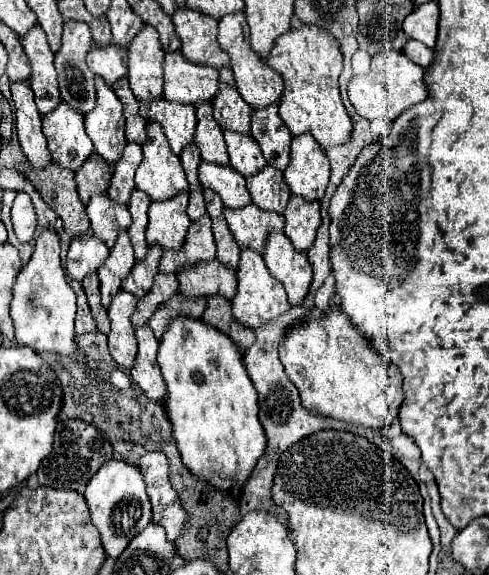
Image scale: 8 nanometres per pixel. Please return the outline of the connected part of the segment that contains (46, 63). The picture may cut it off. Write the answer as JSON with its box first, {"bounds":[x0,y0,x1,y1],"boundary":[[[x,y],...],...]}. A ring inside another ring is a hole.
{"bounds":[21,25,59,113],"boundary":[[[39,25],[31,27],[23,37],[21,45],[31,63],[31,77],[29,85],[35,93],[35,103],[41,113],[49,113],[59,103],[59,87],[57,87],[57,73],[53,67],[53,51],[41,31]]]}

